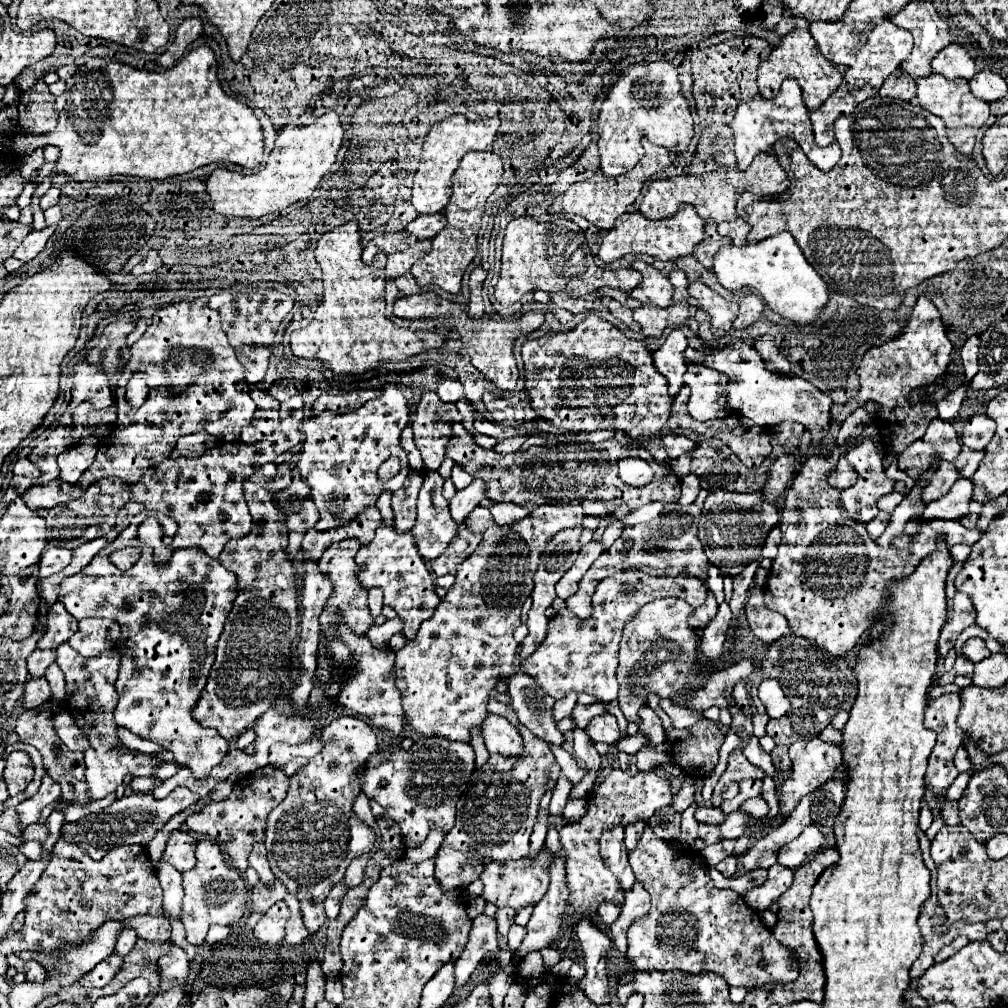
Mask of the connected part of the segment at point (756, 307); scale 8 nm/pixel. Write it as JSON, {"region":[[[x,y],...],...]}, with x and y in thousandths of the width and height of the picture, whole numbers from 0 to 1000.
{"region":[[[740,290],[734,296],[734,310],[728,317],[728,325],[736,327],[736,325],[744,323],[748,317],[752,317],[756,312],[758,312],[758,302],[754,300],[754,296],[746,290]]]}

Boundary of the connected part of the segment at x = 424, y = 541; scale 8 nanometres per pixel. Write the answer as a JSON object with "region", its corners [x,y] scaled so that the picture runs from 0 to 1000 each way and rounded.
{"region":[[[425,466],[415,490],[415,514],[409,530],[417,550],[425,556],[437,552],[454,528],[454,520],[444,508],[444,496],[438,492],[438,480],[440,474],[433,466]]]}

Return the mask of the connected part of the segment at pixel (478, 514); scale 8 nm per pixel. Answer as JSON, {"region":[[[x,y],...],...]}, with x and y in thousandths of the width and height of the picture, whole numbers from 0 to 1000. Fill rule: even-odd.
{"region":[[[472,502],[470,508],[460,516],[460,522],[466,526],[466,528],[480,528],[482,524],[486,524],[490,520],[490,514],[486,510],[484,504],[478,504],[478,502]]]}

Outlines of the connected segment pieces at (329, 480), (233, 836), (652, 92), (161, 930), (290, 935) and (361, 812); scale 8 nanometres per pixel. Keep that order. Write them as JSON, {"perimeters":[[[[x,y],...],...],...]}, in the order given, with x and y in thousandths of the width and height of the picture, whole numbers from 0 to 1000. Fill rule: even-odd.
{"perimeters":[[[[383,379],[375,395],[365,397],[355,407],[333,411],[319,409],[302,419],[302,444],[298,448],[296,466],[300,476],[308,482],[308,492],[312,498],[327,498],[317,506],[317,520],[331,520],[331,516],[347,516],[367,500],[373,500],[381,486],[393,486],[401,480],[405,472],[405,454],[399,446],[395,435],[399,425],[405,421],[407,405],[393,381]],[[395,452],[399,458],[397,468],[389,476],[375,474],[375,462],[385,454]]],[[[264,760],[260,764],[248,766],[232,776],[230,788],[226,792],[218,796],[208,796],[198,806],[187,810],[185,819],[187,823],[208,829],[212,835],[216,835],[220,845],[226,851],[226,857],[236,865],[244,865],[246,847],[250,845],[252,837],[262,831],[262,829],[256,829],[256,825],[262,825],[264,810],[268,808],[270,802],[274,802],[280,796],[280,792],[286,786],[286,778],[288,778],[288,772],[278,762]]],[[[647,62],[621,65],[613,73],[611,83],[603,87],[593,113],[593,147],[599,175],[615,175],[631,165],[639,155],[637,135],[665,151],[679,151],[688,135],[687,125],[685,105],[677,95],[673,71],[667,63]]],[[[131,909],[119,913],[123,921],[131,921],[139,931],[147,935],[165,935],[169,933],[169,913],[163,909]]],[[[290,891],[290,895],[286,895],[286,899],[288,899],[288,911],[286,911],[286,915],[284,915],[282,937],[298,937],[298,935],[306,929],[306,923],[304,923],[302,917],[300,917],[296,893]]],[[[357,786],[357,790],[353,790],[353,794],[351,794],[351,808],[363,817],[363,819],[367,819],[371,825],[375,825],[375,819],[373,819],[373,813],[371,813],[371,810],[369,810],[369,806],[367,806],[367,794]]]]}

